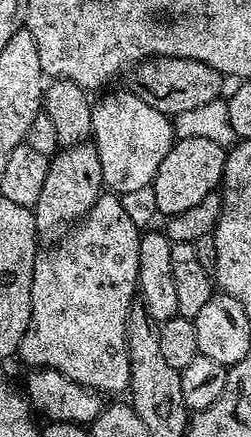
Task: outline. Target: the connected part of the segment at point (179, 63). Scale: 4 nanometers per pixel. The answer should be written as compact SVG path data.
M155 56L152 60L142 61L133 72L135 84L133 84L133 92L144 102L148 102L148 106L153 106L154 109L160 110L160 114L171 118L184 114L184 110L196 110L196 106L208 106L208 102L219 99L223 95L222 73L192 58Z

